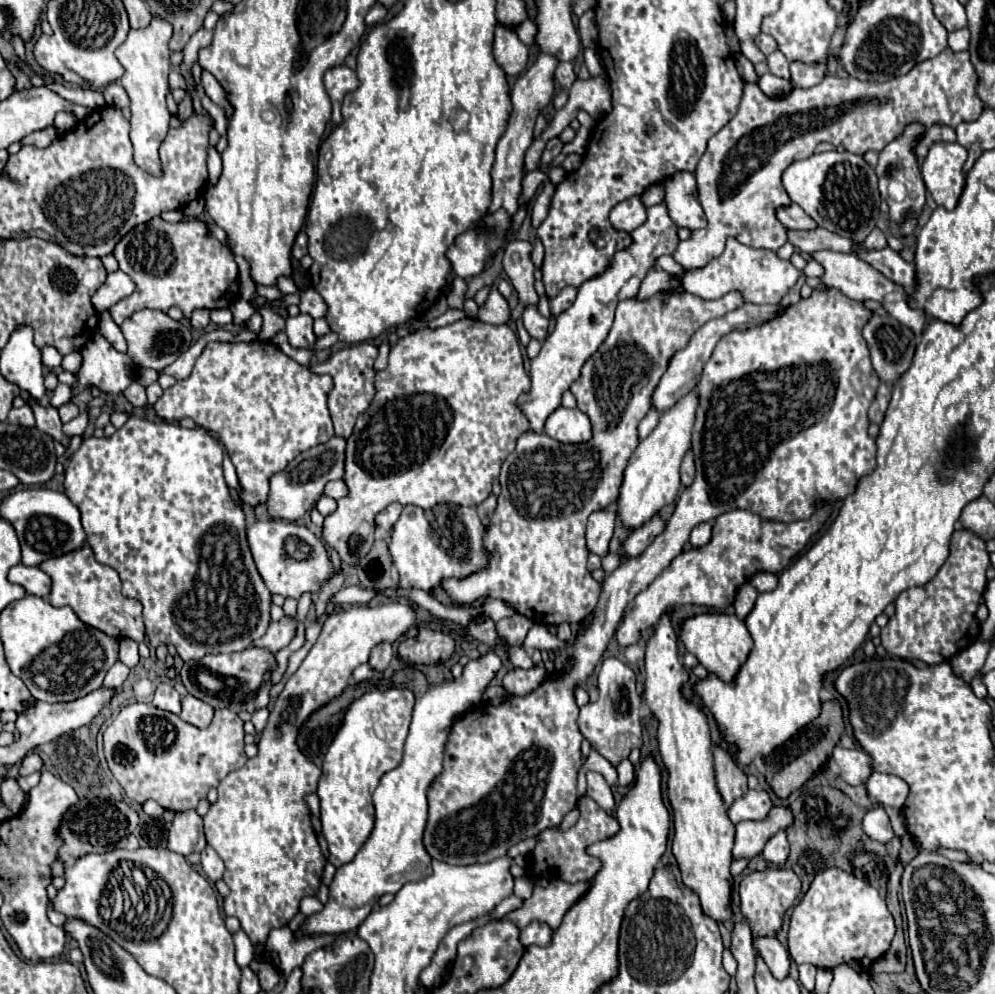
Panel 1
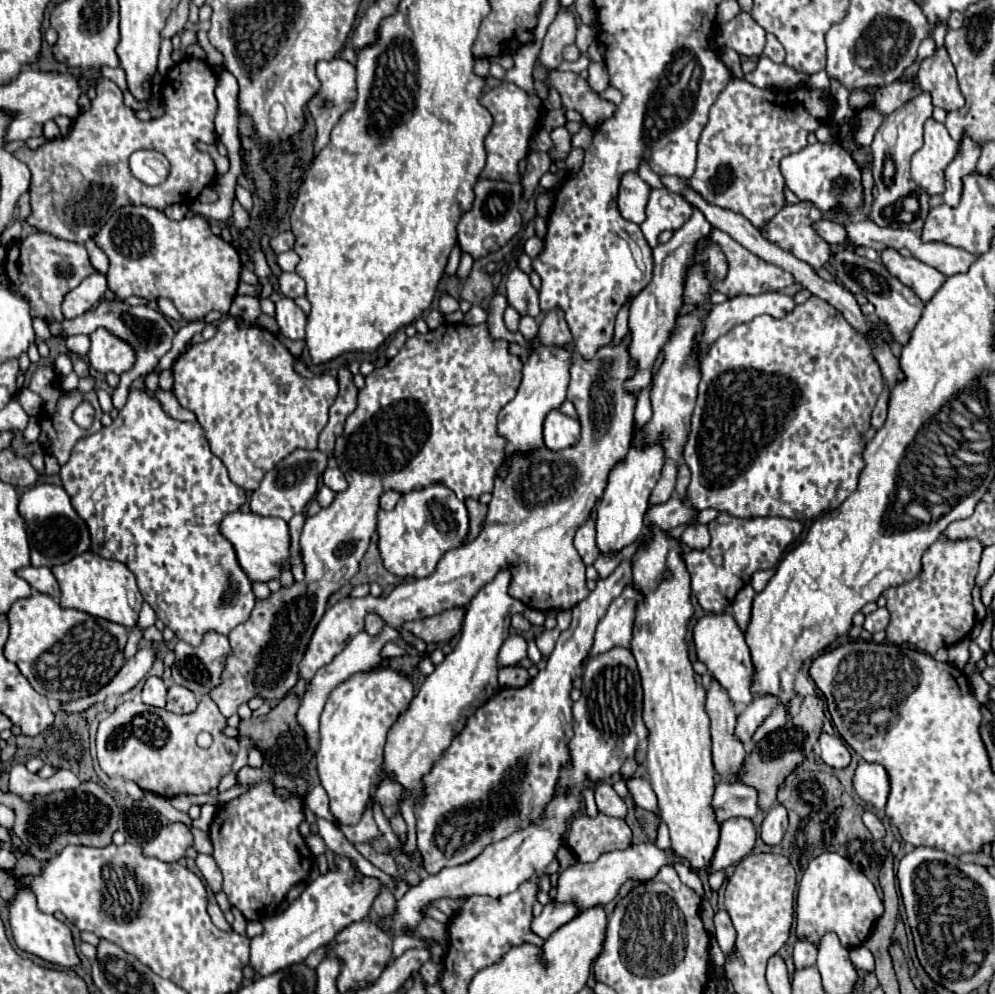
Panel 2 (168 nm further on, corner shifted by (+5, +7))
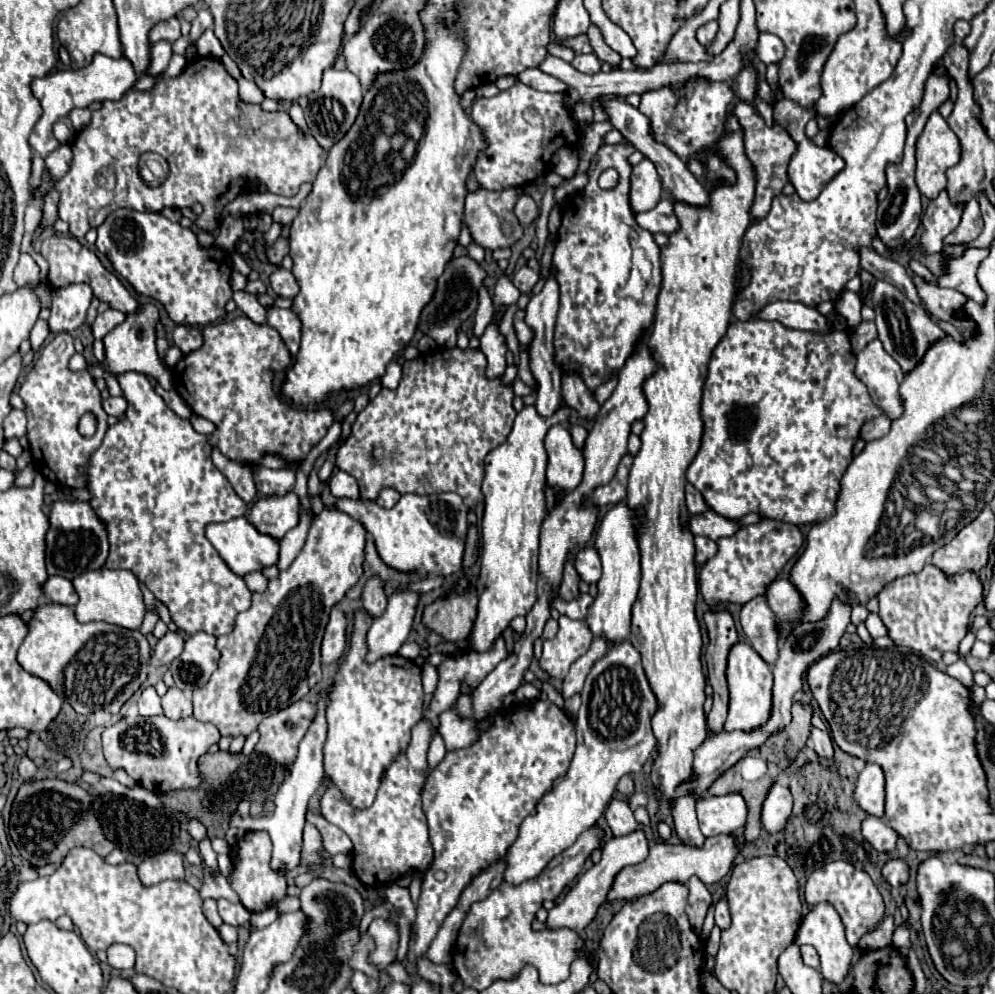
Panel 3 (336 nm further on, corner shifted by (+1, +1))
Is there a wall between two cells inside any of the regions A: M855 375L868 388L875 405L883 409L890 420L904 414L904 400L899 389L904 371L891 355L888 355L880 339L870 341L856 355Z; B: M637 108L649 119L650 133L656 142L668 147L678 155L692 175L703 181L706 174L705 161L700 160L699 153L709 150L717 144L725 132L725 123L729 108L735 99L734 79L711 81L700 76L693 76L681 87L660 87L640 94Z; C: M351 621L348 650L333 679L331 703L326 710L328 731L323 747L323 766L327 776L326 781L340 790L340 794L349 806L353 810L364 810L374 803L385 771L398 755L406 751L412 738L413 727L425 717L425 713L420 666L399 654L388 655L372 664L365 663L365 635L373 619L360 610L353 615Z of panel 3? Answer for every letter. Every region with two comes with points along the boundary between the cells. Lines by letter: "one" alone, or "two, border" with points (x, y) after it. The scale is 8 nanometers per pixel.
A: one
B: one
C: one

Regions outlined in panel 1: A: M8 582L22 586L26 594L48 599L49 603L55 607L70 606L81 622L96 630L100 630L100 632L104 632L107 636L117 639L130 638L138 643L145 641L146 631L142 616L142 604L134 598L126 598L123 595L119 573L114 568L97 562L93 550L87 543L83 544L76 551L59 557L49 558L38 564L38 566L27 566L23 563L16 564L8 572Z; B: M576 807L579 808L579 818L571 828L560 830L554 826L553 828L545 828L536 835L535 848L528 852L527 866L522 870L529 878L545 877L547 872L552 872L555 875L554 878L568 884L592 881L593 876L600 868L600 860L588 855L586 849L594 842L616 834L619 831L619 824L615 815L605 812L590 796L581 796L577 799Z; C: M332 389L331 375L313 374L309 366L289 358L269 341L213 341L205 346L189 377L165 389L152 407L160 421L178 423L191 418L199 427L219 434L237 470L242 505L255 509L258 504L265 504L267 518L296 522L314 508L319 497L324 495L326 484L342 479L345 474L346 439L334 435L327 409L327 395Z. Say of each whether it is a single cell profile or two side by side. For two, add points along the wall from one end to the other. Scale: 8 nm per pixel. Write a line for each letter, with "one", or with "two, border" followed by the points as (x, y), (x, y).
A: two, border (37, 566), (50, 579), (48, 598)
B: one
C: two, border (333, 435), (324, 442), (301, 451), (270, 479), (266, 504)

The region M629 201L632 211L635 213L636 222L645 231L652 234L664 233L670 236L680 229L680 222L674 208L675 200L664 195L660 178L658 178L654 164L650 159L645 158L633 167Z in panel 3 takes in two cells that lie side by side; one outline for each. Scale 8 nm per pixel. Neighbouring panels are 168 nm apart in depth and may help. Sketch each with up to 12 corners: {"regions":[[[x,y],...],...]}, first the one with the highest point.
{"regions":[[[650,159],[633,167],[629,201],[634,213],[665,197]],[[665,196],[636,222],[649,233],[680,229],[673,198]]]}

